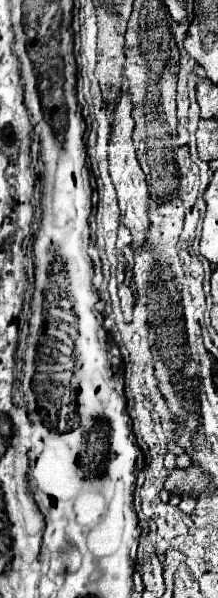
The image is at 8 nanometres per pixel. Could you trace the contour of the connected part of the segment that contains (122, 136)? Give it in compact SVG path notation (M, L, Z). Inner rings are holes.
M123 84L123 90L119 94L119 102L113 112L113 124L111 124L111 140L109 140L109 174L113 178L117 198L119 198L119 208L121 208L121 220L123 224L131 230L133 236L133 246L139 252L141 246L145 244L145 234L149 230L149 218L147 218L147 184L145 184L145 174L135 158L135 148L133 148L133 118L131 118L131 98L127 92L127 86Z

